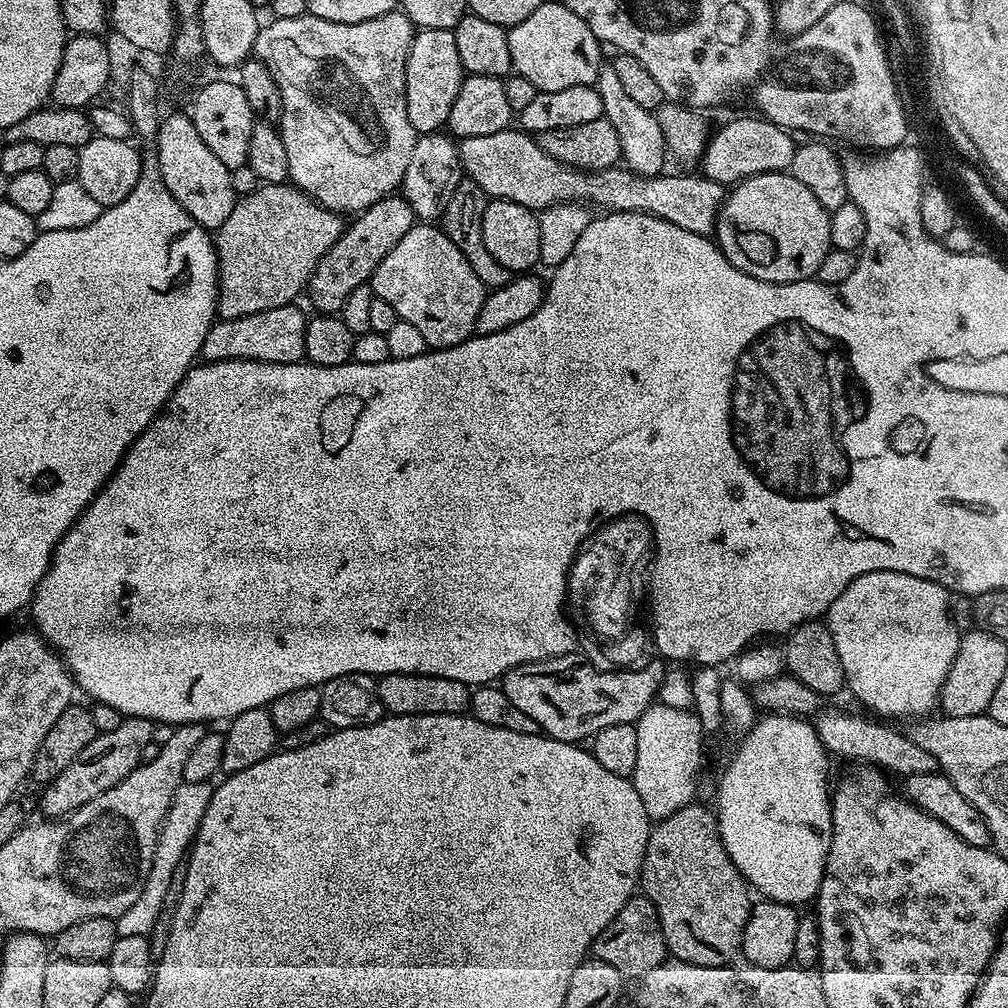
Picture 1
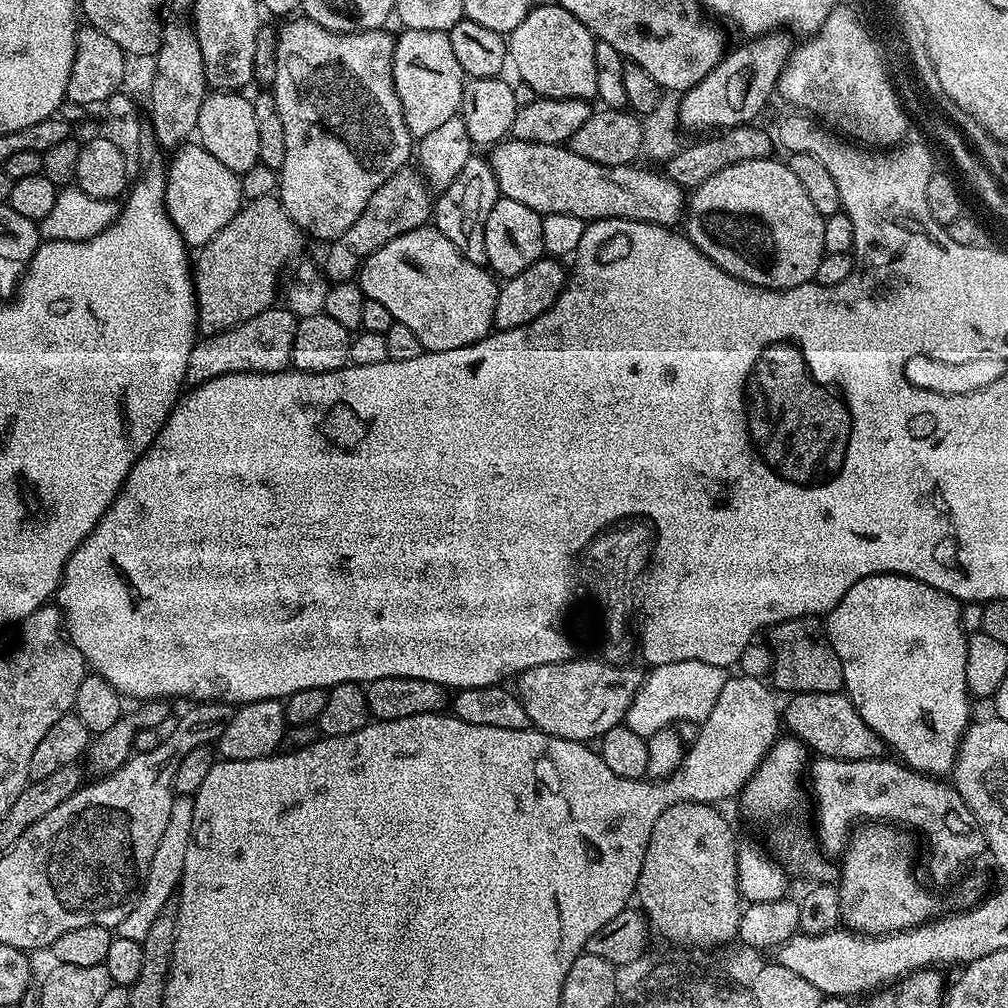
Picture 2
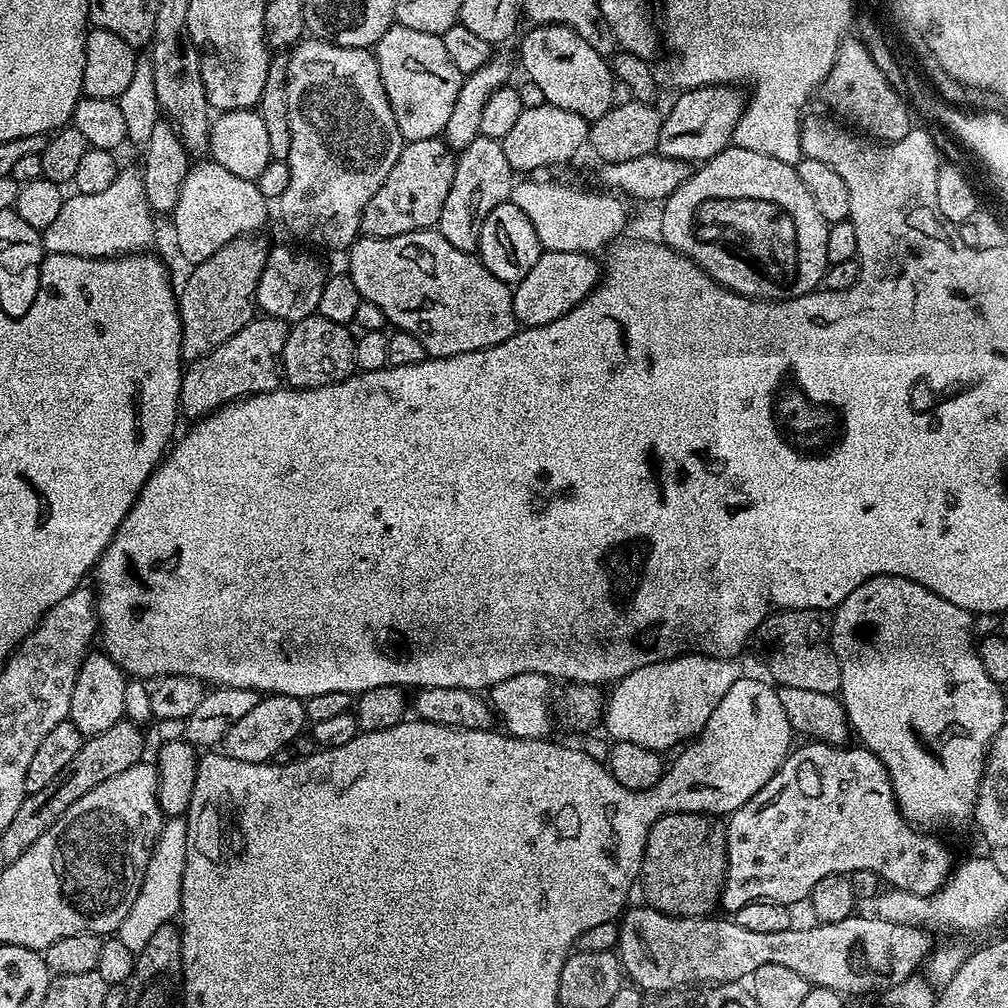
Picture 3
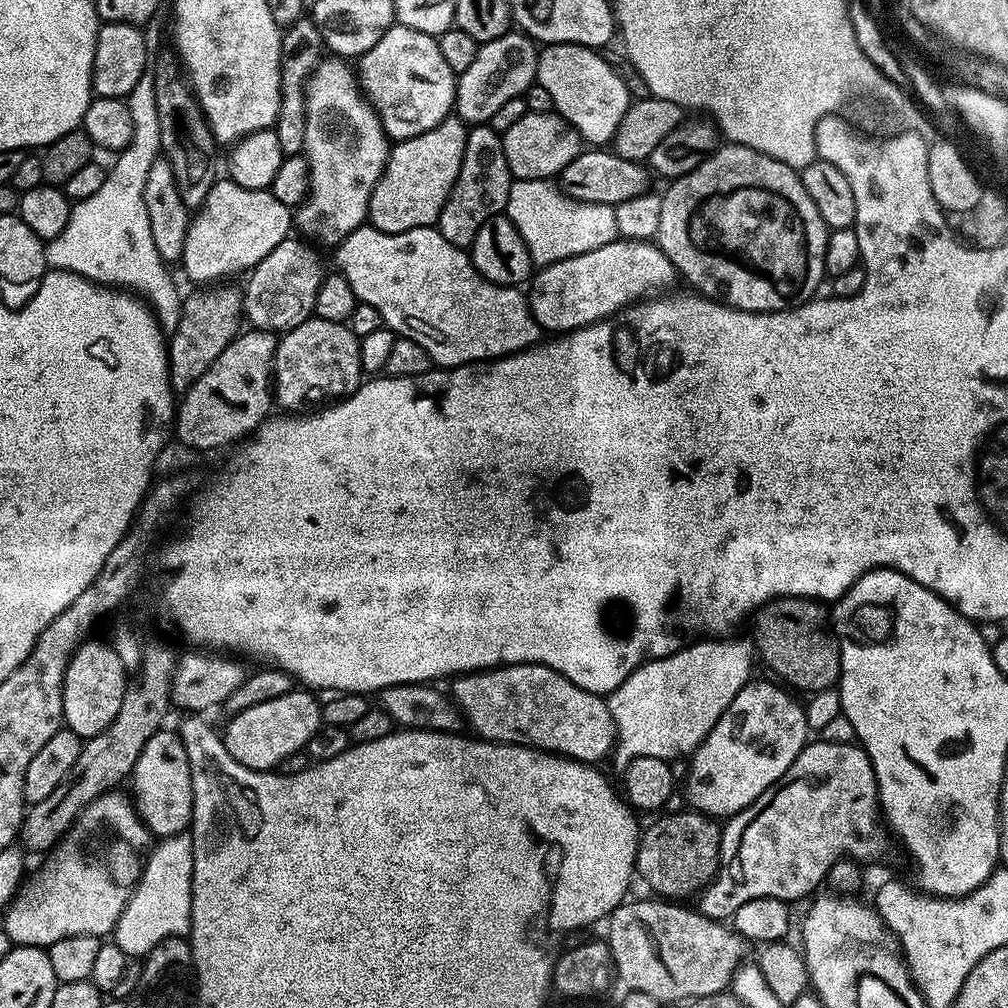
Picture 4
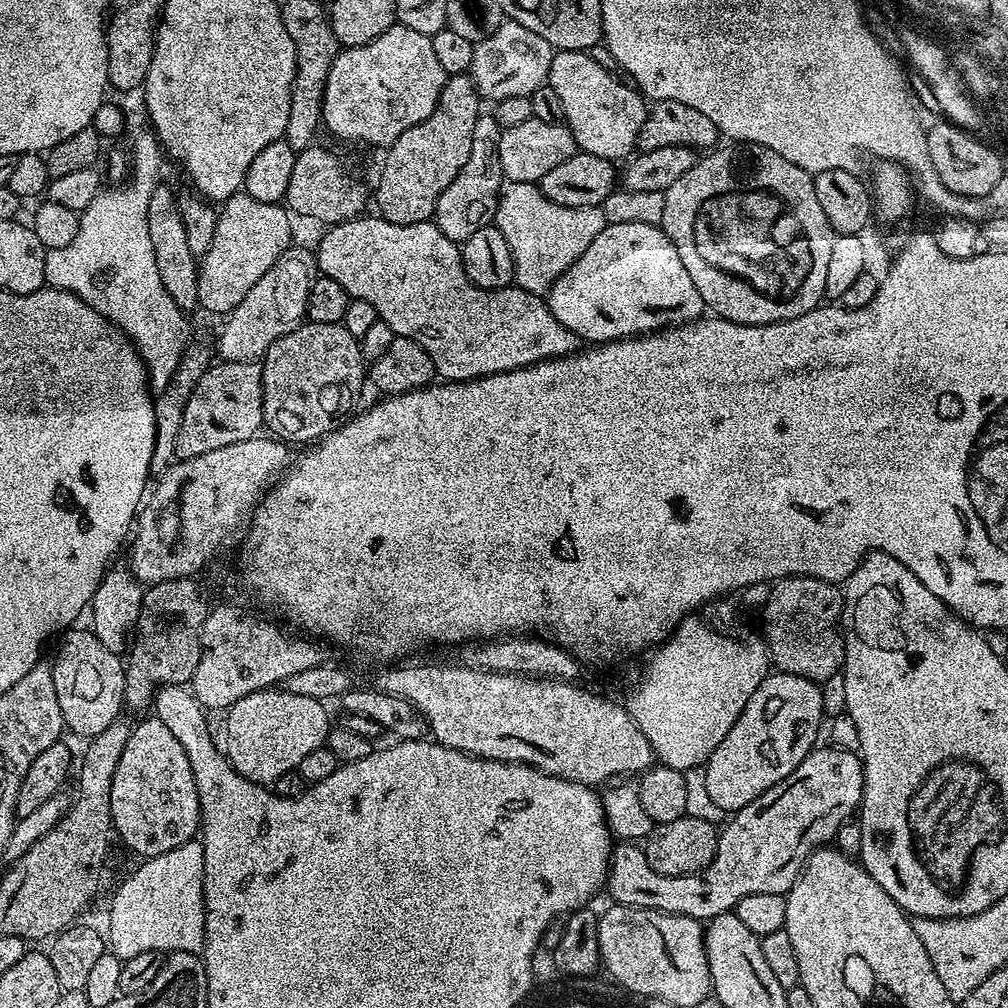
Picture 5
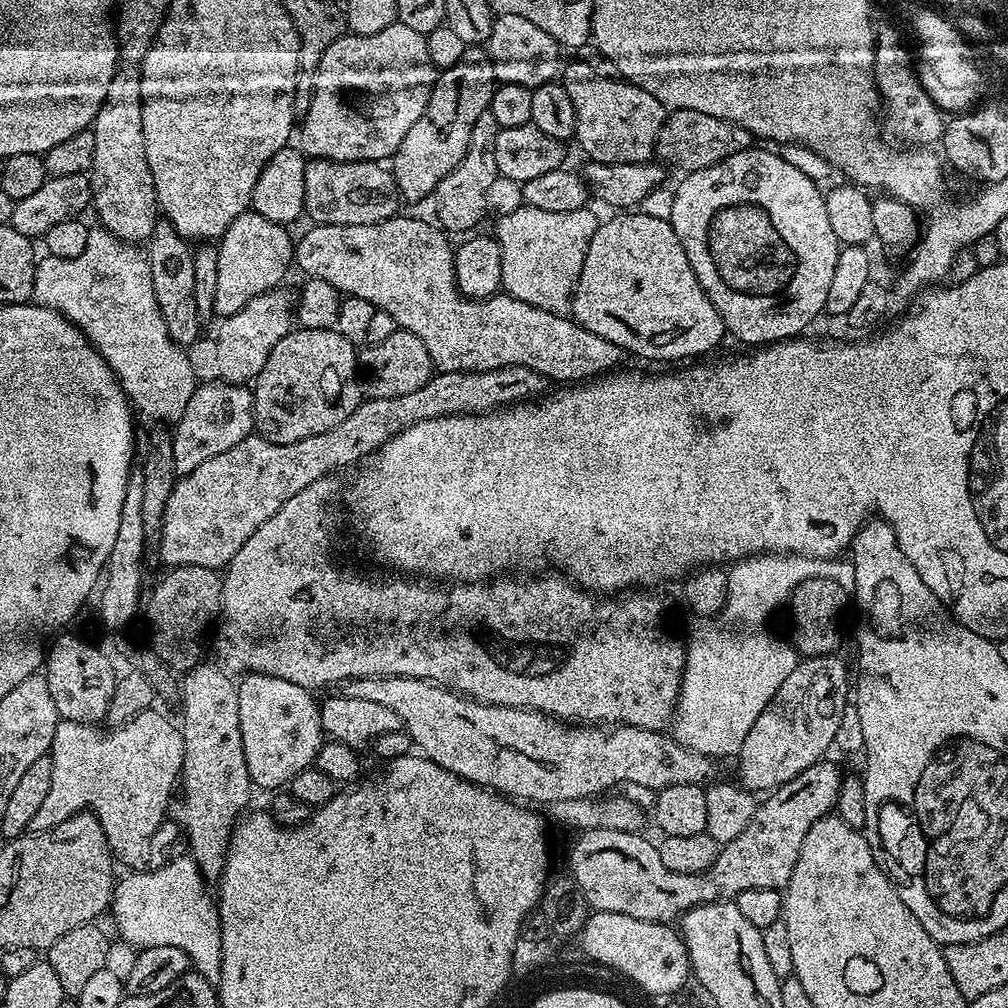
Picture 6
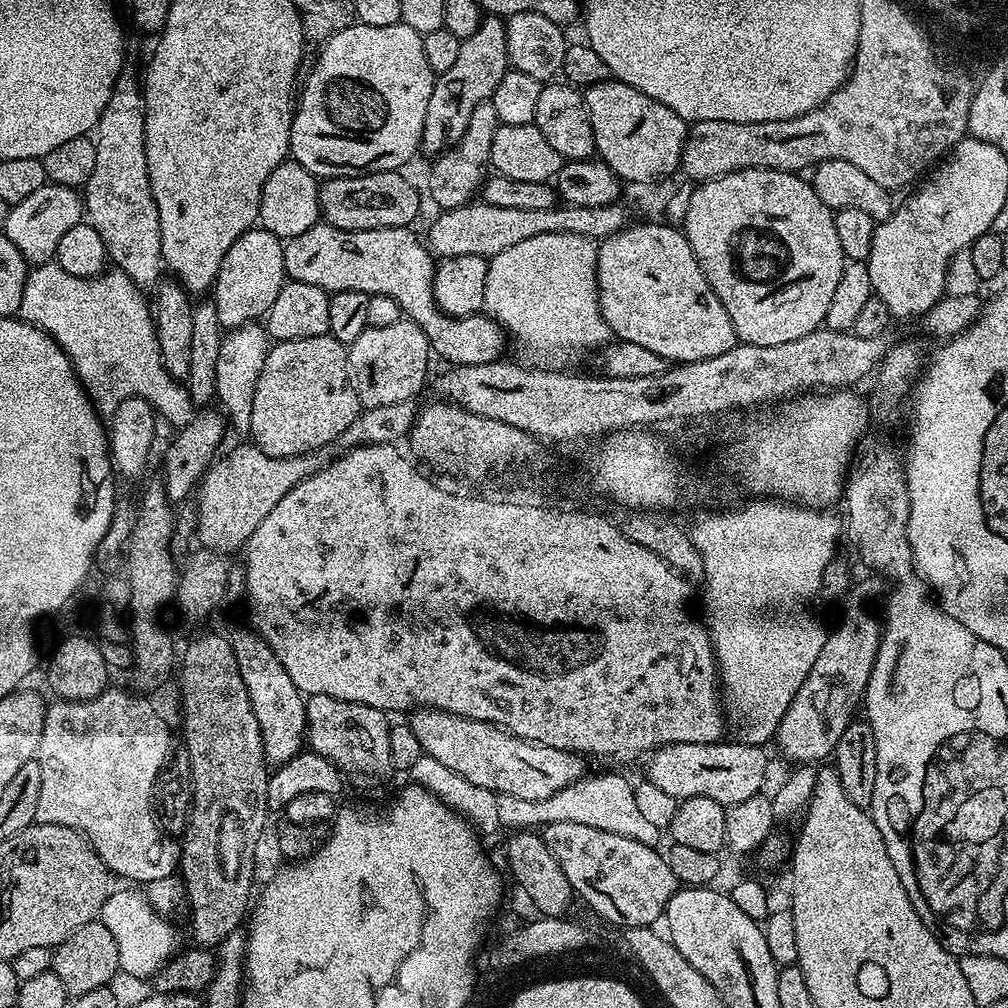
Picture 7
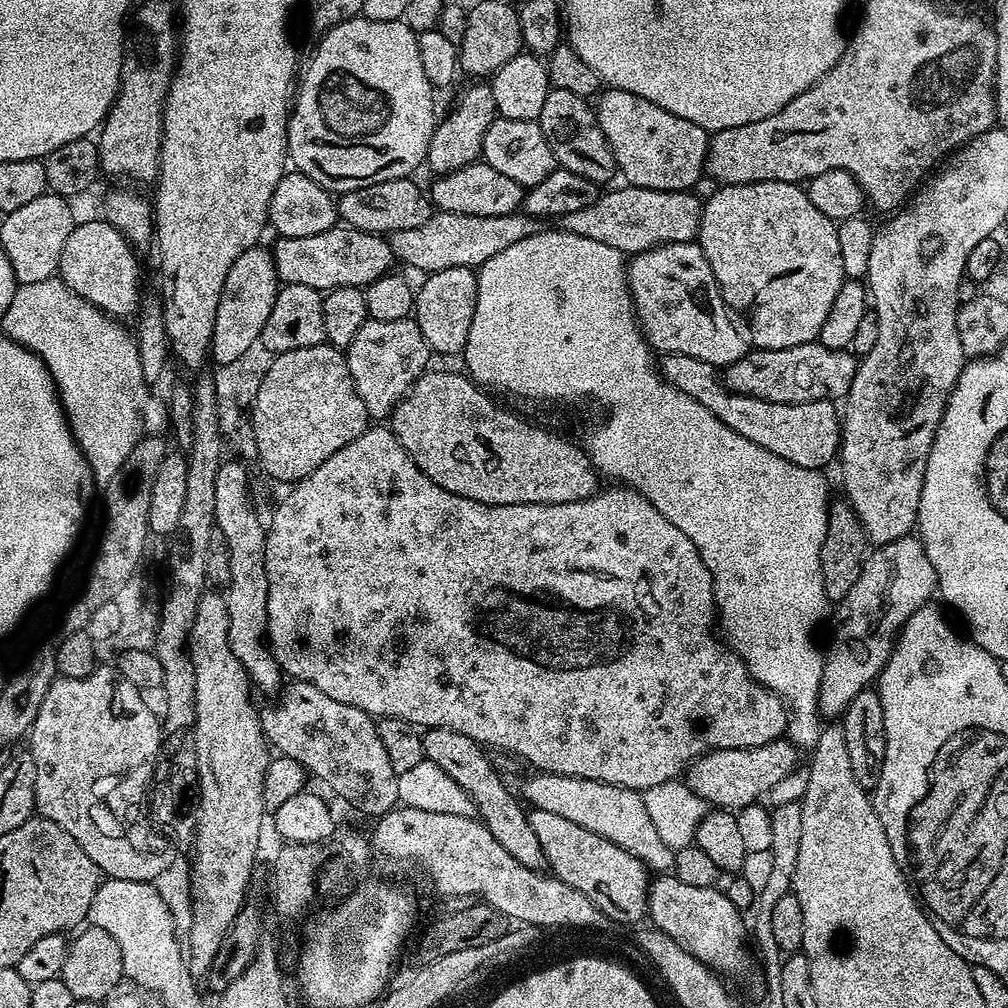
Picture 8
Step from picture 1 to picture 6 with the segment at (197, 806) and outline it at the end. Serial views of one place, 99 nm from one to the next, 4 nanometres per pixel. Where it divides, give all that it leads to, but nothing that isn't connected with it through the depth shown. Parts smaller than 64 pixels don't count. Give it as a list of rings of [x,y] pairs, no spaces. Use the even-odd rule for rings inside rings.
[[[173,855],[158,870],[149,872],[129,871],[115,881],[110,905],[110,916],[116,919],[120,936],[136,950],[156,946],[176,946],[184,950],[191,960],[191,967],[200,972],[211,983],[219,985],[222,970],[222,930],[220,929],[220,909],[217,901],[208,893],[209,885],[191,855]]]

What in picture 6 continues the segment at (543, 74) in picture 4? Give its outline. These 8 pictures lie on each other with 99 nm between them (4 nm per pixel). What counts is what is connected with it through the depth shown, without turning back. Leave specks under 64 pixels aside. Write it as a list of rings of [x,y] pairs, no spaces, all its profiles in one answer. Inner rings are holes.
[[[573,59],[573,64],[565,63],[562,68],[562,83],[566,94],[570,94],[570,102],[574,102],[576,115],[575,143],[580,143],[582,151],[588,155],[589,161],[597,160],[603,164],[647,164],[653,159],[656,151],[656,139],[664,125],[666,109],[654,94],[642,90],[637,84],[630,84],[621,78],[606,78],[598,74],[584,60]]]

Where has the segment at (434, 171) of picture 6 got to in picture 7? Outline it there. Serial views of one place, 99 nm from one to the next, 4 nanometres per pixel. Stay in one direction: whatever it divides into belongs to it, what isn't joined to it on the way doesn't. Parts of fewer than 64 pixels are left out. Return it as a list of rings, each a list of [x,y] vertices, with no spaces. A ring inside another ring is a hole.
[[[491,14],[480,21],[478,30],[470,34],[470,38],[460,41],[458,58],[450,70],[436,76],[436,85],[430,94],[430,106],[426,106],[426,122],[422,126],[420,143],[423,151],[439,154],[445,148],[452,147],[466,132],[470,123],[470,114],[474,114],[474,106],[491,101],[498,82],[510,70],[508,47],[506,46],[505,21]]]

